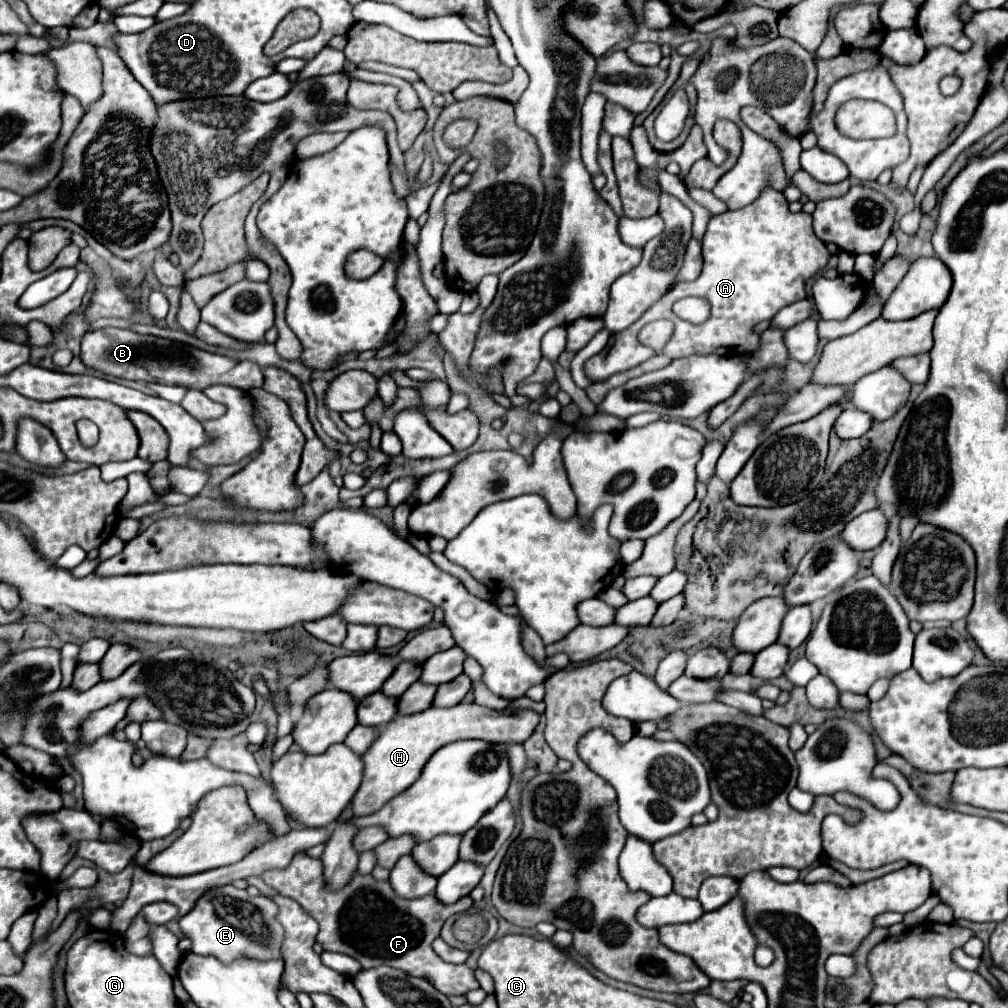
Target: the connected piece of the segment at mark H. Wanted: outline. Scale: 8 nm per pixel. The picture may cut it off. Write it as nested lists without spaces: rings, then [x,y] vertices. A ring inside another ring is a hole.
[[[458,703],[448,709],[430,707],[412,715],[398,715],[390,723],[382,725],[372,747],[362,755],[364,779],[352,799],[352,811],[356,817],[370,815],[382,809],[398,793],[406,791],[422,773],[428,759],[440,747],[460,739],[484,739],[490,743],[524,743],[538,725],[540,715],[532,709],[496,711],[476,703]]]

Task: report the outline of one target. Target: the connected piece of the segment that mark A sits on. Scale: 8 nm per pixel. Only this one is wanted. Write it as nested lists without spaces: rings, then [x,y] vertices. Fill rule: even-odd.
[[[766,189],[766,191],[762,191],[762,195],[754,203],[750,203],[750,207],[742,207],[738,211],[726,211],[726,213],[716,215],[716,217],[710,219],[708,229],[704,233],[702,257],[704,257],[704,269],[702,269],[702,273],[696,281],[678,283],[660,303],[652,305],[636,323],[632,323],[628,329],[624,329],[620,333],[612,333],[606,347],[598,355],[594,355],[586,361],[584,369],[586,369],[586,375],[592,381],[606,381],[610,375],[632,369],[632,367],[644,363],[646,359],[650,359],[654,355],[654,351],[650,347],[638,343],[636,335],[646,323],[656,321],[656,319],[670,319],[676,325],[672,339],[666,343],[666,347],[662,351],[670,359],[688,357],[688,355],[708,355],[708,353],[720,353],[720,355],[726,355],[726,353],[740,353],[740,355],[754,353],[760,347],[760,335],[754,333],[754,327],[764,319],[772,319],[782,307],[804,299],[806,297],[806,281],[812,279],[820,269],[826,267],[826,263],[830,259],[830,253],[828,253],[826,245],[814,235],[812,217],[808,213],[802,213],[802,211],[800,213],[790,213],[786,197],[780,191]],[[684,297],[702,297],[702,299],[706,299],[710,303],[708,321],[704,321],[700,325],[694,325],[694,323],[688,323],[688,321],[676,317],[672,313],[672,303],[678,301],[678,299],[684,299]]]

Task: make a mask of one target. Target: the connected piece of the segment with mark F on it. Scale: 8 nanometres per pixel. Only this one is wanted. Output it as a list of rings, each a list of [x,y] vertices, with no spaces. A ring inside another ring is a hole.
[[[304,851],[294,855],[290,867],[266,871],[262,879],[266,885],[294,899],[320,923],[318,943],[322,943],[326,951],[350,955],[360,961],[362,969],[372,969],[378,965],[396,967],[412,977],[430,981],[446,997],[466,995],[468,991],[480,987],[474,977],[474,969],[470,969],[468,965],[446,963],[432,949],[432,941],[440,935],[444,921],[450,915],[468,911],[474,905],[470,895],[462,897],[458,901],[458,907],[440,903],[434,893],[418,899],[402,899],[394,895],[390,881],[376,881],[370,873],[360,875],[358,871],[354,871],[346,887],[330,891],[324,883],[322,861],[306,855]]]

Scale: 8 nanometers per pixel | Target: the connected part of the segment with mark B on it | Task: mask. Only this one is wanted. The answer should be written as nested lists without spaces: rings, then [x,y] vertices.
[[[118,327],[88,331],[82,337],[80,359],[86,367],[92,367],[112,377],[146,381],[146,383],[162,383],[162,385],[178,385],[186,389],[202,391],[214,383],[222,383],[222,385],[236,387],[240,391],[250,391],[262,385],[262,369],[254,361],[236,361],[170,339],[140,335],[130,329],[118,329]]]

